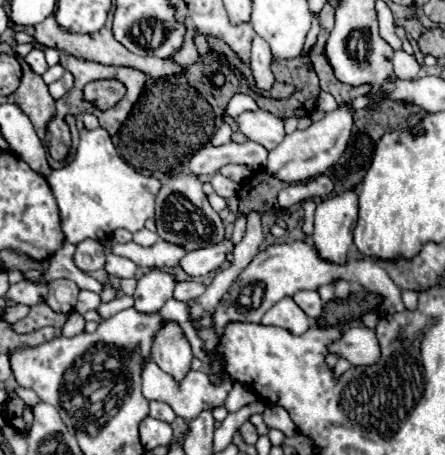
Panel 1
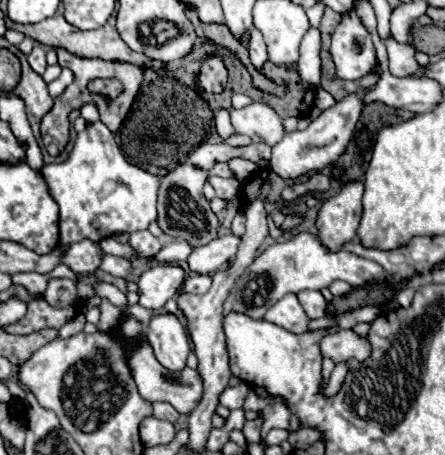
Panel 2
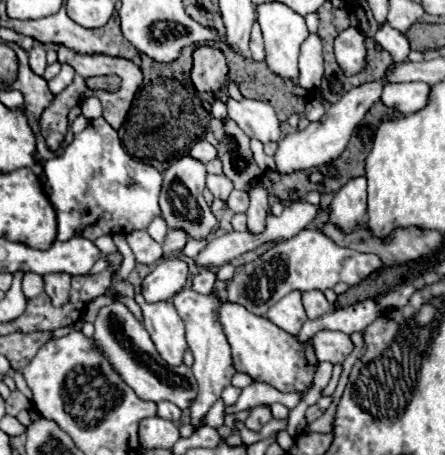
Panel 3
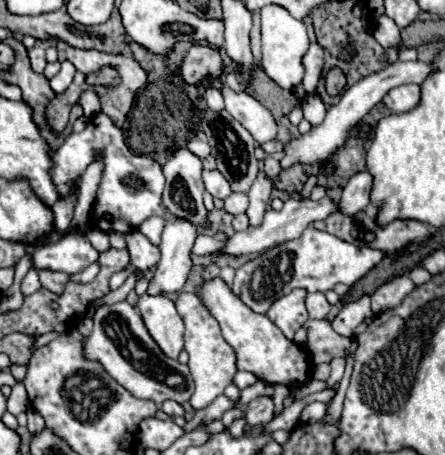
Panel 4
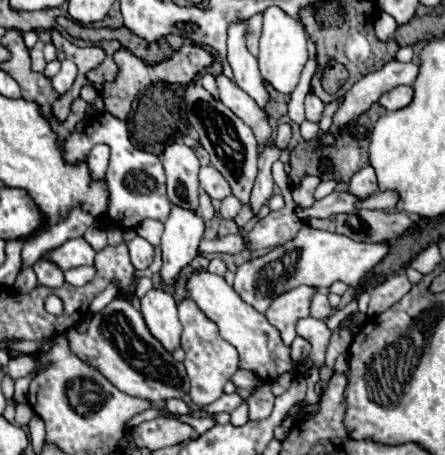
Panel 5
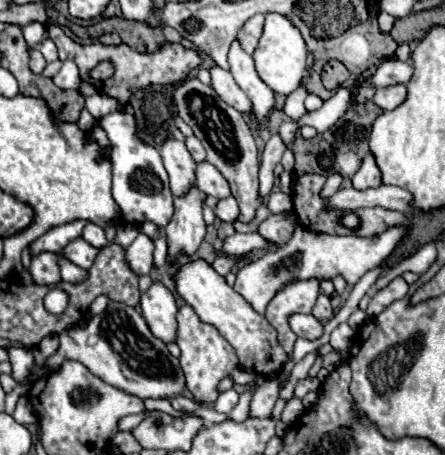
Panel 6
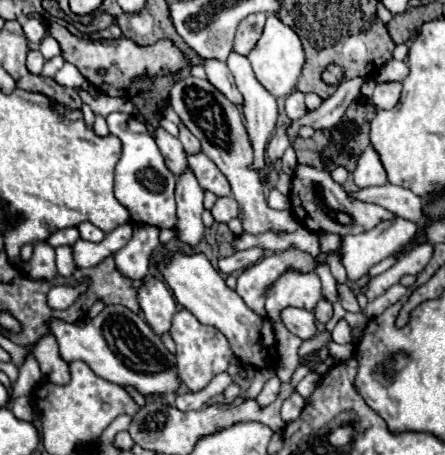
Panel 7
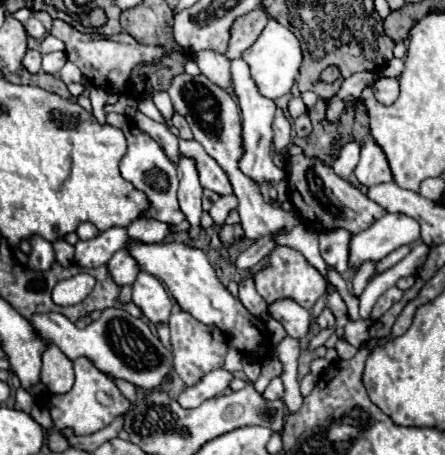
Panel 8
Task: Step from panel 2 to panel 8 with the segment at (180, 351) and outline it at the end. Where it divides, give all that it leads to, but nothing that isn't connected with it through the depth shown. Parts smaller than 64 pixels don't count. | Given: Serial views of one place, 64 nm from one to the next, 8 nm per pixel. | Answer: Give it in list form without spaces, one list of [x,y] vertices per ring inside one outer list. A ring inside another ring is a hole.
[[[146,272],[138,274],[138,278],[132,284],[132,302],[144,312],[144,316],[150,322],[154,324],[168,322],[172,304],[166,288],[152,274],[146,274]]]

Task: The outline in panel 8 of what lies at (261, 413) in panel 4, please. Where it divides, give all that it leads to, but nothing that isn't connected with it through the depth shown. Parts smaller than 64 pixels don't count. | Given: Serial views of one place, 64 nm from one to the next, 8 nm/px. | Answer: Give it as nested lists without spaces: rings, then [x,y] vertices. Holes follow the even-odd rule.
[[[274,378],[268,388],[264,390],[262,394],[266,400],[276,400],[276,398],[282,398],[284,396],[284,386],[282,386],[282,380],[280,378]]]

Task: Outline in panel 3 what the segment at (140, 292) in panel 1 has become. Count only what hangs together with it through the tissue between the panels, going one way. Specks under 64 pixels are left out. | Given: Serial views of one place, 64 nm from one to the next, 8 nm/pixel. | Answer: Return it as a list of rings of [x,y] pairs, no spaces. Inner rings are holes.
[[[170,228],[162,248],[164,256],[156,264],[156,268],[142,282],[142,296],[148,302],[170,300],[176,292],[180,292],[188,280],[188,264],[184,262],[182,250],[188,242],[188,234],[182,228]]]

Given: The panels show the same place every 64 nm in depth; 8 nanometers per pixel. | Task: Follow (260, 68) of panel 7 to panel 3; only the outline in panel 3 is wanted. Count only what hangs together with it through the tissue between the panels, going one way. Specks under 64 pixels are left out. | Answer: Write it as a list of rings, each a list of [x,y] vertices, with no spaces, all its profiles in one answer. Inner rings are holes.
[[[268,2],[268,4],[260,4],[256,8],[258,12],[258,22],[264,34],[264,50],[266,50],[266,64],[268,68],[284,78],[284,80],[292,80],[296,82],[300,76],[298,70],[298,52],[302,42],[308,38],[308,28],[304,24],[304,18],[300,14],[296,14],[294,10],[290,10],[288,6],[280,4],[280,2]]]

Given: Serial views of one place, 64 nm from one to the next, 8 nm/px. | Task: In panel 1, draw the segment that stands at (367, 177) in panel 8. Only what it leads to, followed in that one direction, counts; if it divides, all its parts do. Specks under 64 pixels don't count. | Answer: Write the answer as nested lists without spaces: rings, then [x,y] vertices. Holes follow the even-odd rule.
[[[346,190],[340,196],[326,198],[316,208],[314,246],[320,256],[332,262],[346,262],[352,248],[352,232],[358,220],[358,192]]]

